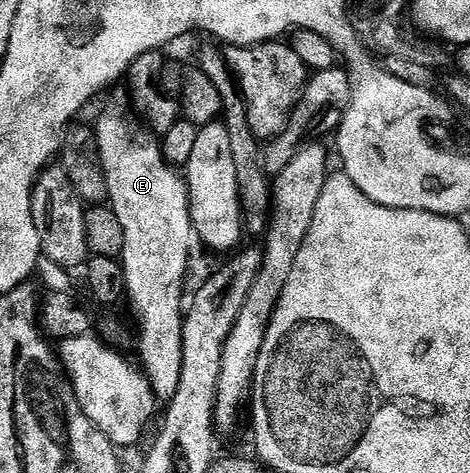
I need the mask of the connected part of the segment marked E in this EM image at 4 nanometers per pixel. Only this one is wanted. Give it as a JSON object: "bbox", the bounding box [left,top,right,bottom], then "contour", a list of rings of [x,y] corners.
{"bbox":[93,108,193,402],"contour":[[[111,108],[108,112],[103,112],[99,116],[99,121],[93,128],[93,144],[97,149],[97,159],[99,166],[103,170],[103,176],[107,179],[107,200],[109,207],[117,214],[117,222],[121,222],[121,230],[125,234],[125,246],[121,263],[123,265],[123,286],[125,289],[126,303],[131,303],[131,312],[135,315],[135,320],[139,323],[139,360],[141,371],[151,384],[151,389],[155,391],[155,398],[160,402],[169,402],[177,394],[177,384],[181,382],[181,366],[183,365],[183,317],[185,315],[185,296],[183,300],[183,283],[187,280],[187,267],[191,264],[191,240],[193,244],[193,229],[191,226],[191,199],[187,197],[187,185],[184,177],[179,176],[163,161],[163,152],[155,144],[150,144],[147,140],[138,140],[131,134],[131,124],[123,117],[123,112],[119,108]]]}

